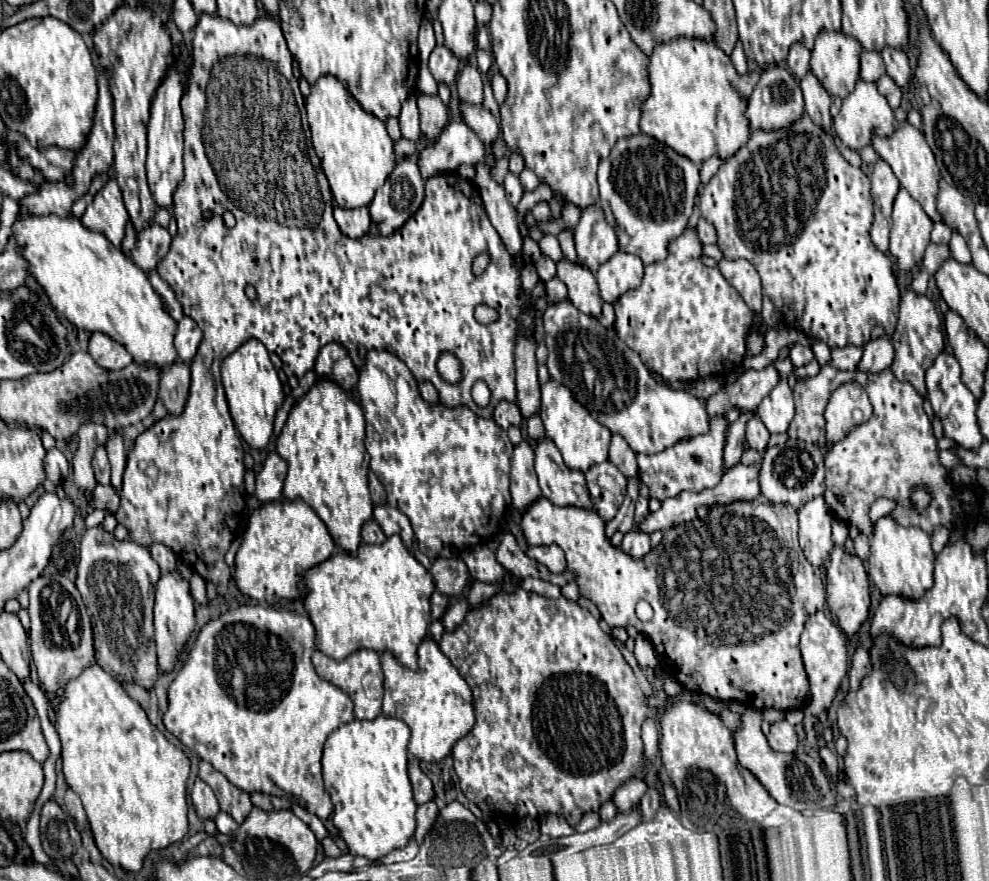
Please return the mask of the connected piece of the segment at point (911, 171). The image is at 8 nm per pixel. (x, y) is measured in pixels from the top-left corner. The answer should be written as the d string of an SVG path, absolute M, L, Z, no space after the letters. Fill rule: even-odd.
M904 122L904 124L900 124L894 130L894 134L890 138L878 138L878 136L874 136L872 146L880 154L880 158L890 164L890 168L894 170L894 174L900 180L900 186L904 186L922 204L922 208L926 210L926 214L930 214L930 218L934 222L942 222L942 216L940 216L940 212L936 208L940 170L936 166L936 160L934 160L934 154L930 150L930 146L926 144L924 134L918 128L914 128L908 122Z

